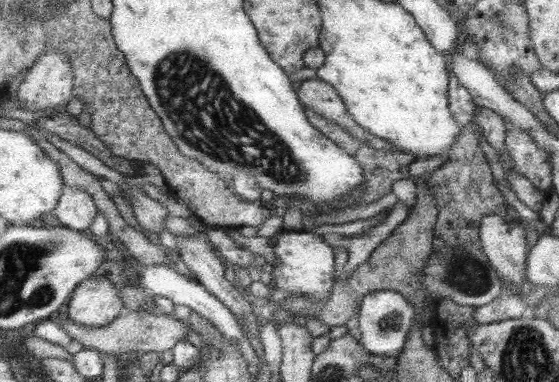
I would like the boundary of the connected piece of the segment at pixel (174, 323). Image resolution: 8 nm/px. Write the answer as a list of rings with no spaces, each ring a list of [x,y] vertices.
[[[137,310],[129,312],[124,316],[119,316],[109,325],[104,325],[103,327],[84,326],[67,316],[62,321],[61,327],[71,338],[80,342],[84,348],[96,349],[101,353],[123,358],[123,356],[131,351],[141,354],[155,351],[160,355],[165,353],[165,351],[169,351],[169,349],[172,350],[177,345],[177,342],[185,340],[185,335],[187,335],[187,326],[185,324],[186,322],[183,324],[174,315],[169,313]]]

